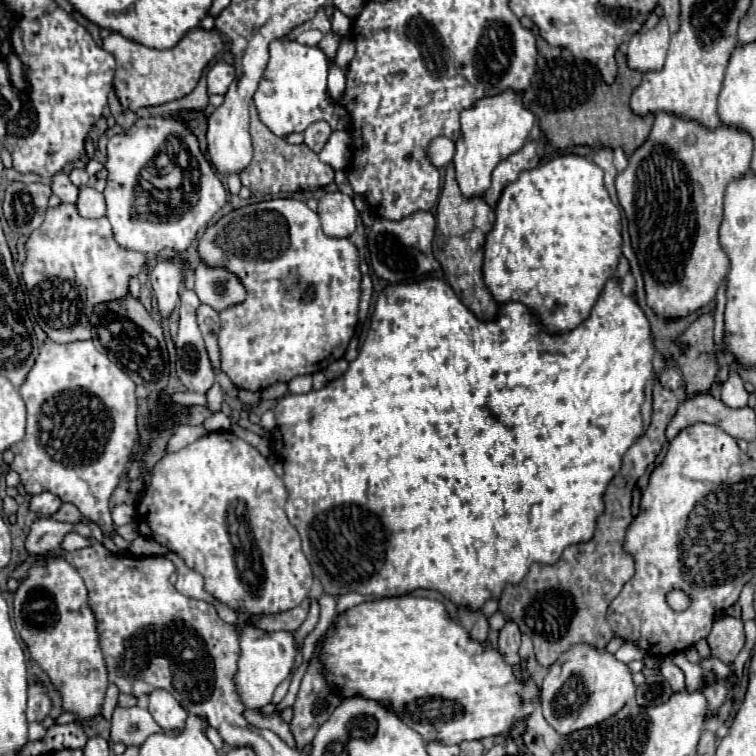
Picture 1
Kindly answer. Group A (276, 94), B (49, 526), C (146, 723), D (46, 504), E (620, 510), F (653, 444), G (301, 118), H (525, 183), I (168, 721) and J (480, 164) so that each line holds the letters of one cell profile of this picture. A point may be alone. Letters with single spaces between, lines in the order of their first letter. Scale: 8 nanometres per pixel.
A G
B
C
D
E F
H
I
J

